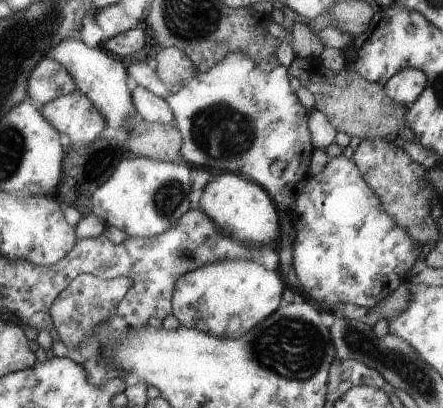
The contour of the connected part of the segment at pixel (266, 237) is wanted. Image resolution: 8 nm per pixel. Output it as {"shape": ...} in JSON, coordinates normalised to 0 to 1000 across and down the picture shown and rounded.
{"shape":[[[497,422],[481,446],[463,456],[447,510],[485,544],[494,569],[526,578],[530,588],[549,588],[558,598],[616,598],[634,578],[634,534],[625,520],[628,505],[616,500],[619,490],[607,480],[589,453],[580,456],[540,426]]]}

